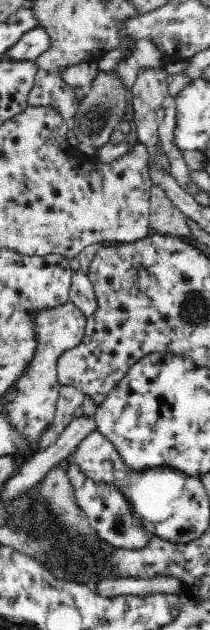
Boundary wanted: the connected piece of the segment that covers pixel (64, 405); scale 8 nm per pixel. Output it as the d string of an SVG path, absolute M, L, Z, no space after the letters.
M61 385L54 420L38 440L41 449L50 448L60 438L60 434L72 421L74 410L81 406L84 399L84 393L78 388Z

